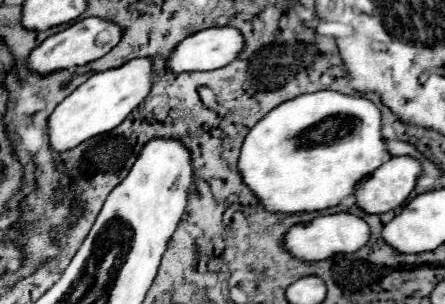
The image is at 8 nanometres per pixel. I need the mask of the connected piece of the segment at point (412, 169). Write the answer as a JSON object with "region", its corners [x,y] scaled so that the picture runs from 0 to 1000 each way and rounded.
{"region":[[[885,513],[863,546],[840,559],[800,618],[804,678],[827,704],[858,704],[903,684],[935,592],[948,566],[948,539],[926,513]]]}

